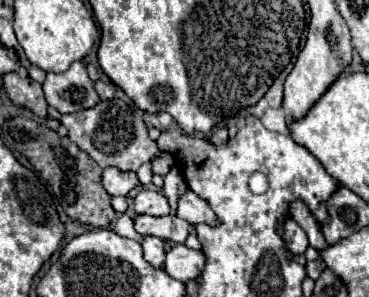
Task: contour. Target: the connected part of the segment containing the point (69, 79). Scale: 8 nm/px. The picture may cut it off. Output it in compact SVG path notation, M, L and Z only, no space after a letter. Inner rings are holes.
M76 60L66 72L46 72L46 80L42 84L46 102L56 108L60 114L80 112L84 108L92 108L100 102L94 92L94 84L88 78L84 62Z

